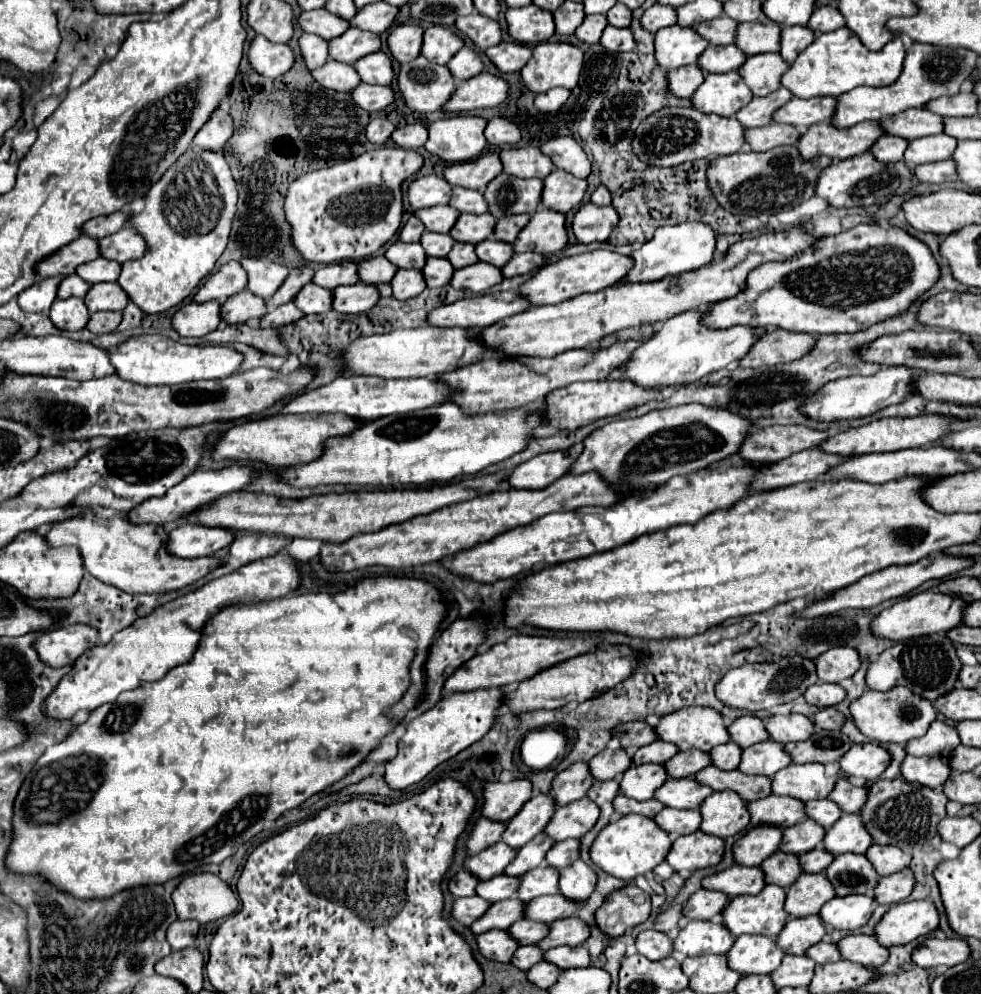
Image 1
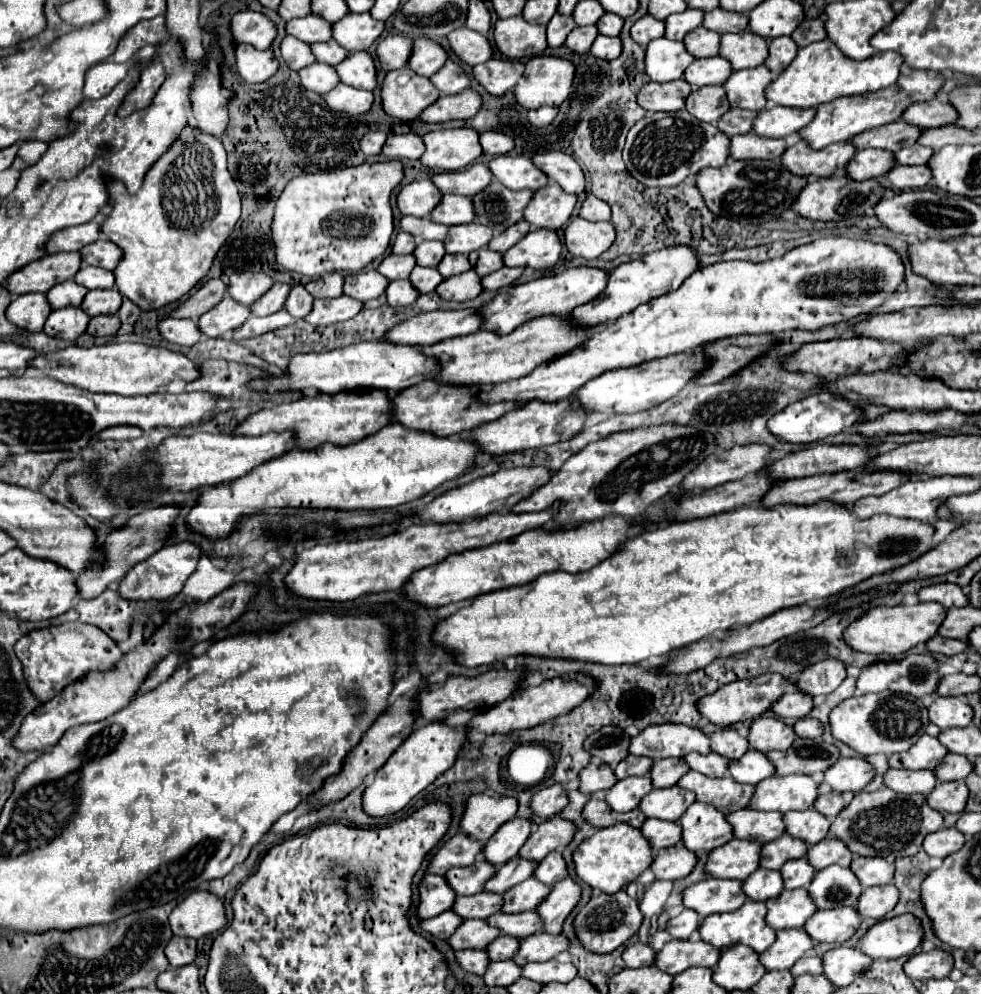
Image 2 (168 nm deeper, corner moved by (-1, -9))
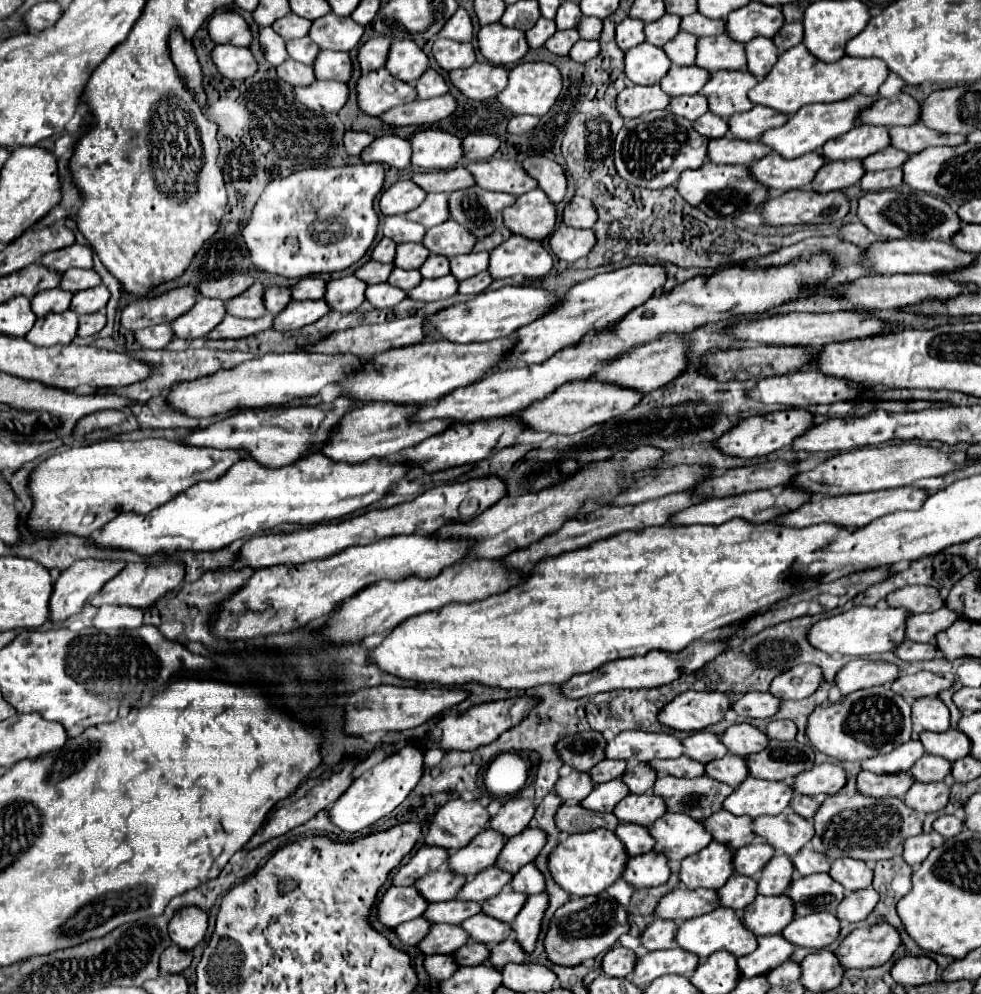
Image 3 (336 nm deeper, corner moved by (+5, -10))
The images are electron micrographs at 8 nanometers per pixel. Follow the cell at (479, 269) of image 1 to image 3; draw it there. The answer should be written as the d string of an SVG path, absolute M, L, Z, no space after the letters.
M445 275L439 279L423 279L419 287L407 293L407 297L417 301L439 301L439 299L453 297L457 293L457 287L459 287L459 281L453 279L453 275Z

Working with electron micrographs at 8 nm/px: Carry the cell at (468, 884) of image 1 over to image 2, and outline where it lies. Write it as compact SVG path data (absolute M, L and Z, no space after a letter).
M427 874L417 884L419 888L419 906L417 916L419 918L431 918L451 908L451 902L455 902L455 892L443 882L443 876Z

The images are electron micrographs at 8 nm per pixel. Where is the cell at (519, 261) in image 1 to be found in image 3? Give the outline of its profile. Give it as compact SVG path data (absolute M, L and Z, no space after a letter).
M485 271L485 273L479 273L479 275L471 277L471 279L461 281L461 283L459 283L459 293L461 293L461 295L479 295L479 293L483 293L491 283L493 283L493 277Z

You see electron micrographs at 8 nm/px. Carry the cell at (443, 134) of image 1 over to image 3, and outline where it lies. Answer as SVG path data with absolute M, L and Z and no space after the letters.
M423 129L415 133L411 145L411 163L423 169L451 169L463 157L461 139L441 129Z

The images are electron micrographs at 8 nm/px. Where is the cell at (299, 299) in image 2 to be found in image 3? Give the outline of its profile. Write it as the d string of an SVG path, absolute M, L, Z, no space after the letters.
M269 287L265 289L265 307L269 313L279 315L281 309L285 309L291 301L289 289L287 287Z

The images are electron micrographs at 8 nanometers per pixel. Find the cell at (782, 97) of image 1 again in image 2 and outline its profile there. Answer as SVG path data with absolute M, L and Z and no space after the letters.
M731 108L727 110L719 120L717 120L717 128L727 134L727 136L735 136L735 134L747 134L753 126L755 120L753 110L739 110L739 108Z

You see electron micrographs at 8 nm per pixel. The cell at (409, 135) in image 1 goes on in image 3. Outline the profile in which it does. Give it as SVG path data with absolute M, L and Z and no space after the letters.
M383 135L377 137L363 153L361 159L365 163L383 163L397 169L405 169L411 163L409 141L397 135Z

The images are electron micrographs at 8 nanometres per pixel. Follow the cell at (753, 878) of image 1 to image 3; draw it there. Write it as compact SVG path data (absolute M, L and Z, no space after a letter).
M677 887L675 891L667 893L659 901L659 905L655 909L655 917L673 919L673 921L681 923L685 919L705 915L717 907L719 907L717 891L709 891L709 889L689 891L687 887Z

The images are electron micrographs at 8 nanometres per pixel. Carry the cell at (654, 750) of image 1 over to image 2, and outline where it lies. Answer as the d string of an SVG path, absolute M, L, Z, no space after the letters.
M627 756L615 766L615 776L617 778L627 778L627 776L643 776L651 770L651 758L643 756Z

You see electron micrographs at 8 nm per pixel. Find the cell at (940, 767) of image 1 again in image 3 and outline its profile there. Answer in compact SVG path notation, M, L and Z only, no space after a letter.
M861 771L857 777L859 793L873 797L903 797L913 783L915 779L909 773L877 775L871 771Z

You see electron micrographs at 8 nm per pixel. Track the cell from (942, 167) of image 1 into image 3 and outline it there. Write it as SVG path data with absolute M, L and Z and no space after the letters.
M889 169L889 171L869 171L861 179L863 191L883 191L883 189L897 189L903 185L901 169Z

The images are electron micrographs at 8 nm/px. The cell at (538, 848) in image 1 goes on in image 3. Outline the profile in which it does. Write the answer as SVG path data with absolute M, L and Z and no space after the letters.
M489 867L477 875L473 875L465 887L461 889L461 893L457 895L457 899L463 901L485 901L491 899L493 895L497 895L503 887L507 887L511 883L513 875L509 875L507 871L501 871L499 867Z

